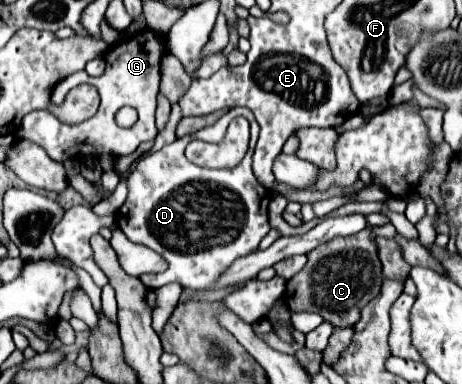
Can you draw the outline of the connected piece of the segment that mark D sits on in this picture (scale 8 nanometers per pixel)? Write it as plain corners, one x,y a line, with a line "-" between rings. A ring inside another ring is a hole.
231,108
223,118
219,118
215,126
207,126
195,134
177,138
173,144
163,146
161,152
147,154
139,160
137,168
127,178
129,196
115,216
117,226
131,242
149,246
169,264
169,268
161,274
139,276
147,288
155,290
169,282
179,282
183,288
193,290
215,288
221,274
237,258
247,256
259,248
259,242
271,230
271,226
267,216
269,190
265,190
251,172
251,156
257,136
259,124
253,112
247,108
-
237,116
245,116
249,120
250,142
243,160
235,168
209,170
185,158
185,146
193,138
205,142
221,142
227,134
229,122
-
209,222
211,228
205,230
-
211,230
215,230
215,234
211,234

